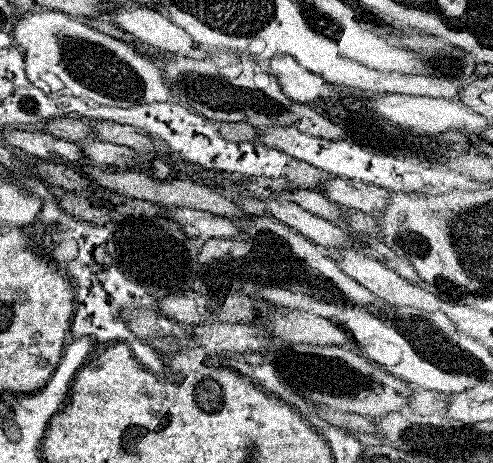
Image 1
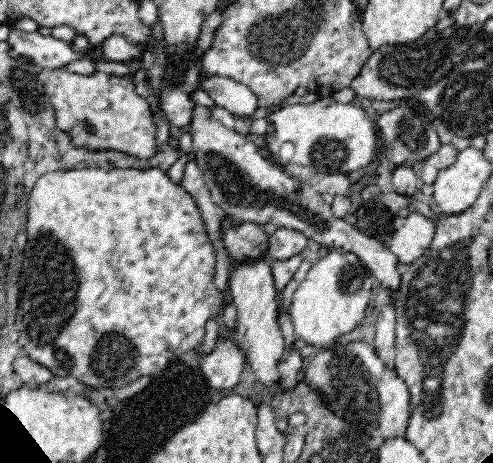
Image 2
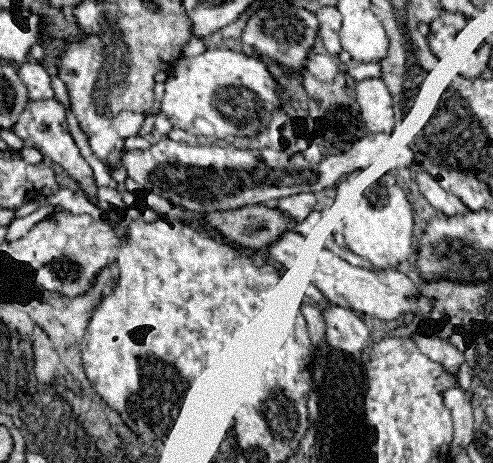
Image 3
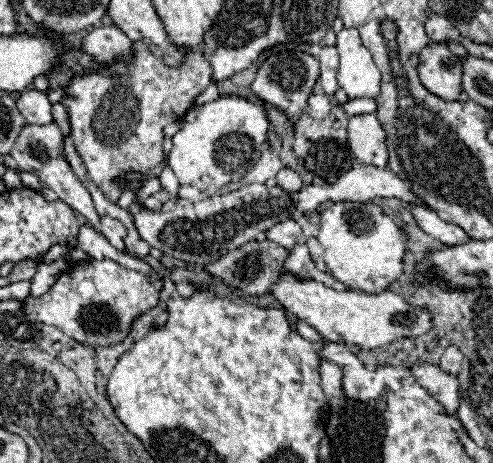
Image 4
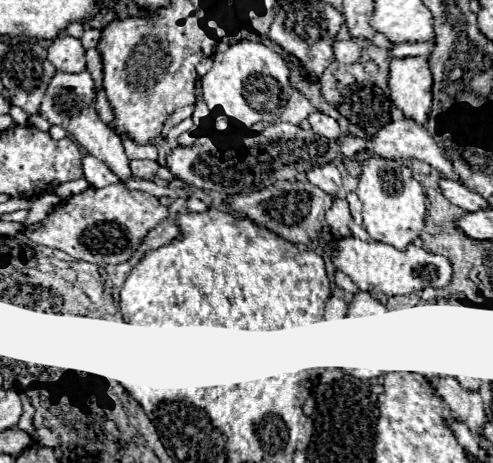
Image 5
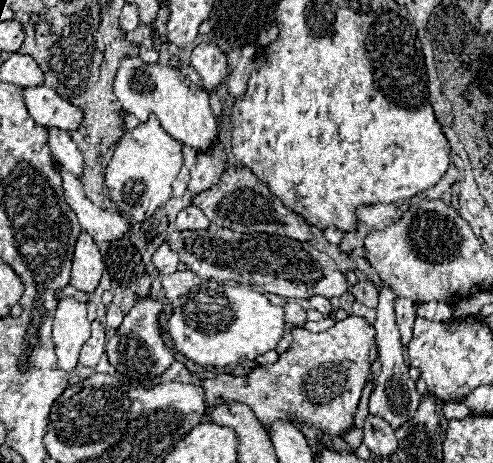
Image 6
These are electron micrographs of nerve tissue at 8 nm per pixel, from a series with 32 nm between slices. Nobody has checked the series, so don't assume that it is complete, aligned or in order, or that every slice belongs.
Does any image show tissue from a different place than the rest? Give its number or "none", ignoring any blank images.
1

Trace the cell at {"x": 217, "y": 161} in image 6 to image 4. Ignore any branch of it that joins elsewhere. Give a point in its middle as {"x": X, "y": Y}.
{"x": 300, "y": 265}

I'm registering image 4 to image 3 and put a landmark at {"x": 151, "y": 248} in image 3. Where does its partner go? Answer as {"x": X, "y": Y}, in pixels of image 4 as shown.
{"x": 186, "y": 321}

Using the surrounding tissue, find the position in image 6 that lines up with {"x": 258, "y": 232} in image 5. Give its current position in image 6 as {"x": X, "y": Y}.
{"x": 282, "y": 195}

